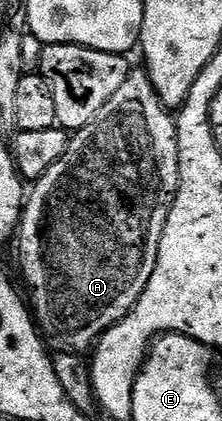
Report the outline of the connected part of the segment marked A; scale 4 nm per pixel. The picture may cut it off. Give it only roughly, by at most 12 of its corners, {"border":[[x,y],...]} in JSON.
{"border":[[145,70],[33,180],[16,235],[51,348],[156,269],[175,116]]}

